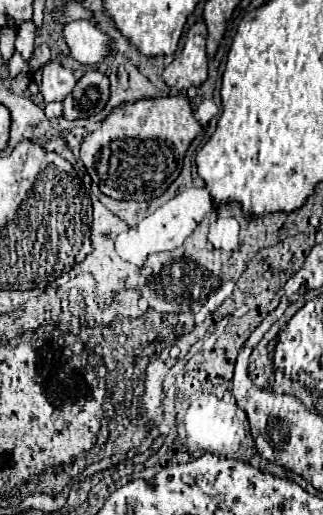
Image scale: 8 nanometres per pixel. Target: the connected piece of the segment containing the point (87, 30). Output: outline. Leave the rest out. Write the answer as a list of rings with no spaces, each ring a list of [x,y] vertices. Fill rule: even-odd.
[[[73,20],[63,26],[71,56],[81,64],[97,64],[109,54],[109,36],[87,20]]]

